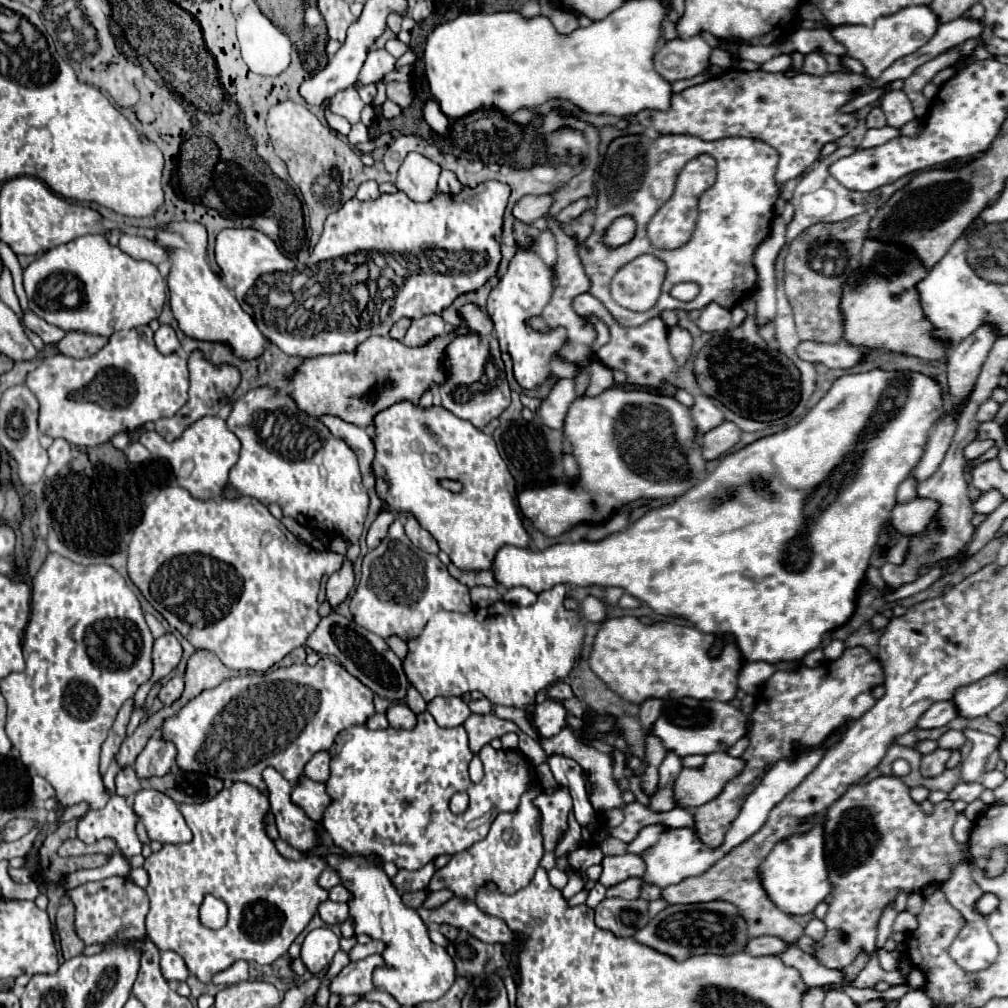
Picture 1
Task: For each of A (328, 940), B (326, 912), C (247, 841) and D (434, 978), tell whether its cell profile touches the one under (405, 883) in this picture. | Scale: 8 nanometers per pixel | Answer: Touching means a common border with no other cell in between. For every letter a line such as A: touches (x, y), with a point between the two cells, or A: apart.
A: apart
B: apart
C: apart
D: touches (394, 886)

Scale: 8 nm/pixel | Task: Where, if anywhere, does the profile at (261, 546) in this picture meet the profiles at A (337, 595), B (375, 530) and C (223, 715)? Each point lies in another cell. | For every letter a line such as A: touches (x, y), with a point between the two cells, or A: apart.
A: touches (338, 568)
B: apart
C: touches (257, 672)

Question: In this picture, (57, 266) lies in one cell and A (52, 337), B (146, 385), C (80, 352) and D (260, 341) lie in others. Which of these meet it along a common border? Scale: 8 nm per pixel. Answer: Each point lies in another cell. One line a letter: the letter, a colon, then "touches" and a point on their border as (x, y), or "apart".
A: touches (47, 321)
B: touches (128, 329)
C: touches (88, 333)
D: touches (166, 282)

